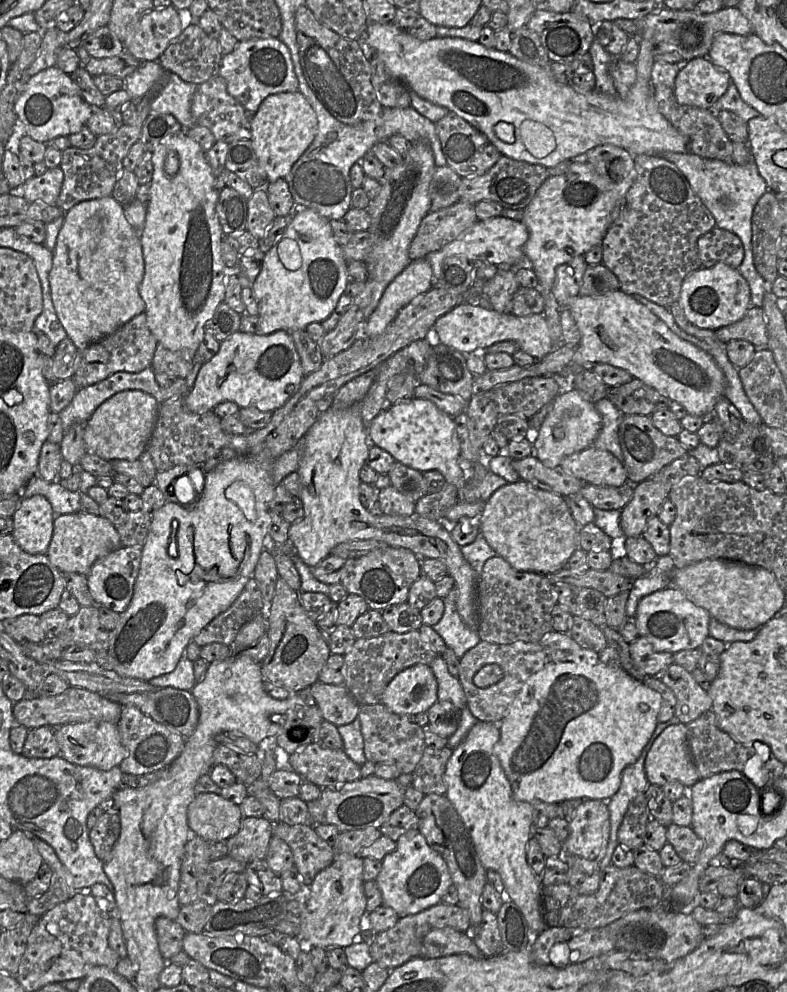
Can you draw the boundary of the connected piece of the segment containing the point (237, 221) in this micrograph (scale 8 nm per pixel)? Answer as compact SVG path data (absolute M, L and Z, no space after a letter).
M230 187L219 191L216 212L224 236L246 231L248 219L247 199Z

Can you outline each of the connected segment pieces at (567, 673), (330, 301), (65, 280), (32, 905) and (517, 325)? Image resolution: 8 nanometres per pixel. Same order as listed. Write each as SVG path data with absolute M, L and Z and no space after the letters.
M561 662L549 665L523 684L502 719L494 723L500 733L499 740L495 744L495 754L510 784L513 797L517 801L528 803L559 804L571 799L582 799L600 800L607 804L619 789L623 770L640 757L642 750L649 742L658 724L657 719L660 710L661 696L659 693L647 687L643 681L630 676L623 669L611 668L603 663L589 665L586 663Z
M301 208L293 215L283 238L297 243L302 264L297 270L288 270L279 259L277 243L265 252L261 271L251 284L259 307L260 335L278 330L305 330L312 322L321 323L333 312L347 284L347 261L342 246L333 238L329 220L312 209Z
M111 195L81 201L68 210L52 252L52 302L68 338L79 351L145 312L139 294L145 269L139 232L127 221L124 205Z
M29 835L36 849L53 870L53 882L51 888L43 895L30 898L27 903L27 913L42 916L47 911L53 909L60 903L70 899L76 890L73 886L72 876L60 861L55 850L44 840Z
M461 303L453 307L437 319L426 337L432 347L439 342L463 354L475 353L494 343L507 340L515 342L521 351L536 360L541 360L555 348L543 313L515 316L508 312L499 313L490 307L482 307L475 303Z

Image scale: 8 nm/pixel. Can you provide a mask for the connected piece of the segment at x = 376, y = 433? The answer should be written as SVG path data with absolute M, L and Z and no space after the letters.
M410 398L387 406L368 424L368 433L371 444L389 452L395 461L422 473L437 470L444 476L446 483L455 485L458 490L466 486L466 473L460 466L461 442L454 419L431 401L423 398Z

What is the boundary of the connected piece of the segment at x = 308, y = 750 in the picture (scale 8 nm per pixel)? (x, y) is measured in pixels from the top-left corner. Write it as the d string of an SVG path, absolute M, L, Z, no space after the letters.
M315 743L291 754L289 765L303 781L322 789L339 787L362 778L361 765L351 760L343 749L330 749Z

